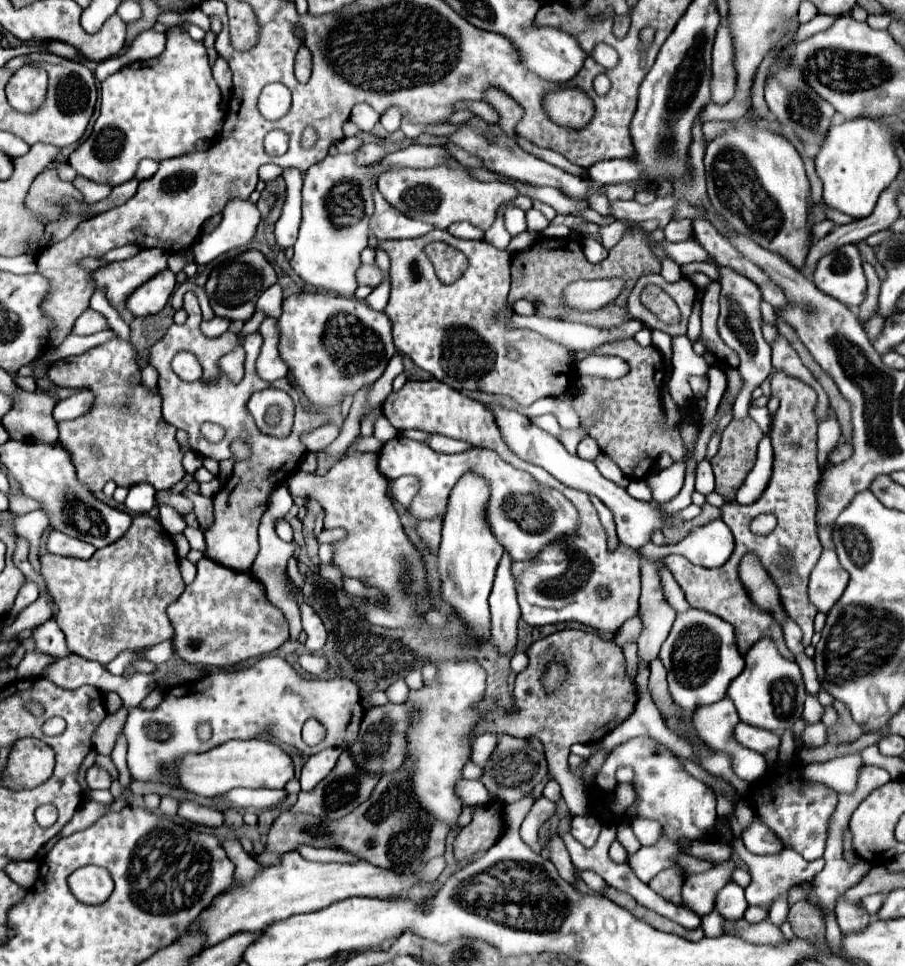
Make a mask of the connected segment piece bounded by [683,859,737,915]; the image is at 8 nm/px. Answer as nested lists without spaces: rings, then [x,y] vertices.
[[[733,859],[715,861],[711,869],[699,875],[687,875],[683,885],[683,901],[697,915],[707,915],[715,907],[715,897],[725,883],[731,881],[737,863]]]

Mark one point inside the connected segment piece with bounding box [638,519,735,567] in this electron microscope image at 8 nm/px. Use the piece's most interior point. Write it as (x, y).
(711, 545)

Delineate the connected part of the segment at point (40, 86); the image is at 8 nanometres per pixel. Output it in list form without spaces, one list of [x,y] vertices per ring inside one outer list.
[[[23,65],[7,83],[7,99],[17,111],[35,111],[47,91],[47,73],[39,65]]]

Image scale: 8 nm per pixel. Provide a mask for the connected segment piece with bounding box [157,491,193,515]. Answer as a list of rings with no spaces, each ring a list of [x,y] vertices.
[[[159,491],[157,493],[157,501],[165,501],[169,505],[173,505],[181,515],[187,515],[193,511],[193,501],[183,495],[183,493],[165,493],[165,491]]]

